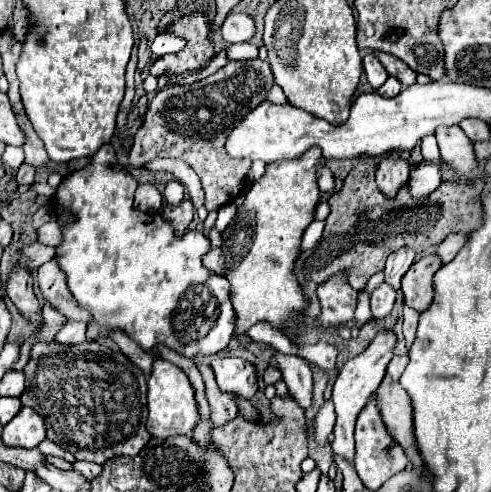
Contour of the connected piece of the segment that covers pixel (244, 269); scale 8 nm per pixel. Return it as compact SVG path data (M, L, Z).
M311 148L305 152L305 156L297 160L283 160L267 164L267 172L261 180L253 182L247 190L241 206L237 208L237 214L233 218L233 224L227 226L223 232L223 246L209 250L203 256L203 264L207 270L225 276L231 284L231 302L237 312L237 332L245 334L249 326L253 326L259 320L271 322L275 328L293 328L297 324L295 316L301 314L301 310L307 306L307 300L301 294L301 286L293 280L293 260L299 256L299 244L303 230L309 222L313 222L313 210L319 202L319 186L315 176L315 164L323 162L321 152L317 148Z

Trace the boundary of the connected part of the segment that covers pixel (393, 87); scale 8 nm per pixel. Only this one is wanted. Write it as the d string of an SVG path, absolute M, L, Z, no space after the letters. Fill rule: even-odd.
M387 78L387 82L377 90L381 96L385 96L385 98L393 98L393 96L397 96L399 92L401 92L401 82L397 80L397 78Z

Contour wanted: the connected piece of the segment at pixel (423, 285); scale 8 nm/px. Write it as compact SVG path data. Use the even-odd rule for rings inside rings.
M429 254L411 264L401 280L401 290L405 294L405 304L423 312L433 300L433 276L441 268L441 258Z

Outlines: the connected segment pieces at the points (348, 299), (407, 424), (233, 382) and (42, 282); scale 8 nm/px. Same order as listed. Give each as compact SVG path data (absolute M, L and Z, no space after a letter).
M347 270L335 272L333 276L329 276L329 280L317 286L317 298L321 304L317 324L321 330L343 326L353 320L353 312L357 306L357 290L349 286L347 274Z
M407 356L391 358L391 362L387 366L387 374L385 374L381 386L377 388L375 402L377 402L381 420L389 432L389 436L393 436L401 444L413 470L421 470L423 462L421 462L421 456L417 456L417 444L415 444L415 436L413 436L413 408L409 404L407 392L399 384L399 376L405 370L407 362L409 362Z
M217 356L213 358L211 368L221 392L231 392L243 398L251 398L257 392L257 370L251 362L241 358Z
M49 260L47 264L43 264L39 268L37 282L39 282L39 290L41 290L43 298L57 312L67 316L69 320L81 320L81 322L89 320L89 312L83 312L83 308L79 308L77 302L73 300L73 296L67 292L65 274L59 270L55 260Z

